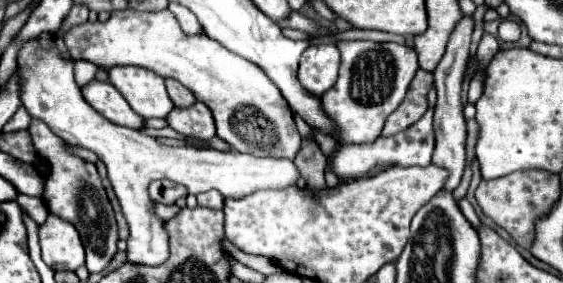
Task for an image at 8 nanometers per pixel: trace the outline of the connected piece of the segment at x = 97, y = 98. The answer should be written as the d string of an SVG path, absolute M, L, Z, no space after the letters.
M95 78L89 84L81 86L81 94L87 100L87 104L91 104L107 120L135 130L143 128L143 118L129 108L127 100L119 94L119 90L113 84Z

